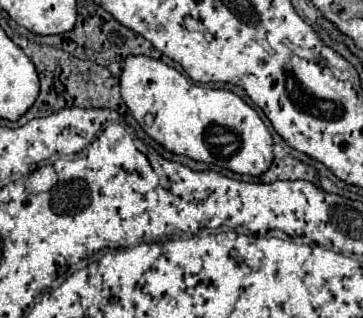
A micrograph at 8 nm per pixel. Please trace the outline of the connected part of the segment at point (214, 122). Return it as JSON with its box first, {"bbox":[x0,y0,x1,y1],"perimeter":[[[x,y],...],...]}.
{"bbox":[121,55,271,177],"perimeter":[[[139,55],[125,59],[121,97],[143,131],[175,155],[251,177],[259,177],[271,167],[271,133],[257,111],[231,91],[195,85],[163,61]]]}

